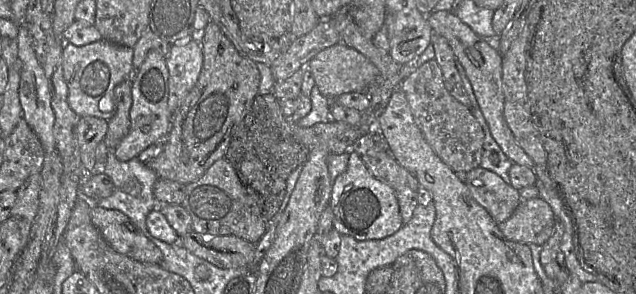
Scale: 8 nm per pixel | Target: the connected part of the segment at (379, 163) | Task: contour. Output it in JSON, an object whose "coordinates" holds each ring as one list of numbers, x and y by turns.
{"coordinates":[[377,128,360,136,352,145,369,172,394,190,403,224,410,221,417,201,417,178,393,157,389,146]]}

